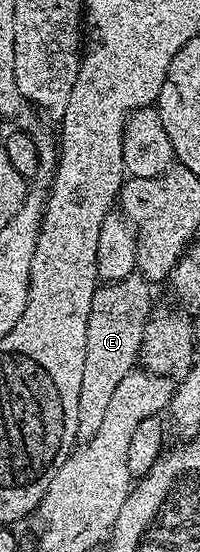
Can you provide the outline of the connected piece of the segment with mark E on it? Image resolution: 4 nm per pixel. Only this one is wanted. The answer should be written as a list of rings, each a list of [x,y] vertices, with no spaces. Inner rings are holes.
[[[132,275],[125,279],[108,281],[95,290],[89,307],[89,323],[85,335],[85,363],[81,371],[81,391],[77,395],[77,438],[87,442],[97,435],[98,428],[117,392],[117,383],[136,368],[147,322],[153,316],[151,309],[152,282]]]

